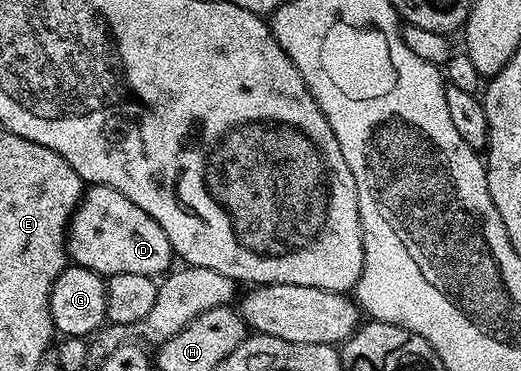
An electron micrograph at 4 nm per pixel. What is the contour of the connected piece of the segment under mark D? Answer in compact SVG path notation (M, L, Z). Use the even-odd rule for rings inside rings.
M92 185L85 190L68 225L66 250L75 266L97 271L105 277L118 273L160 277L174 263L170 237L162 233L162 225L150 213L138 209L134 201L122 197L118 189L106 185Z

